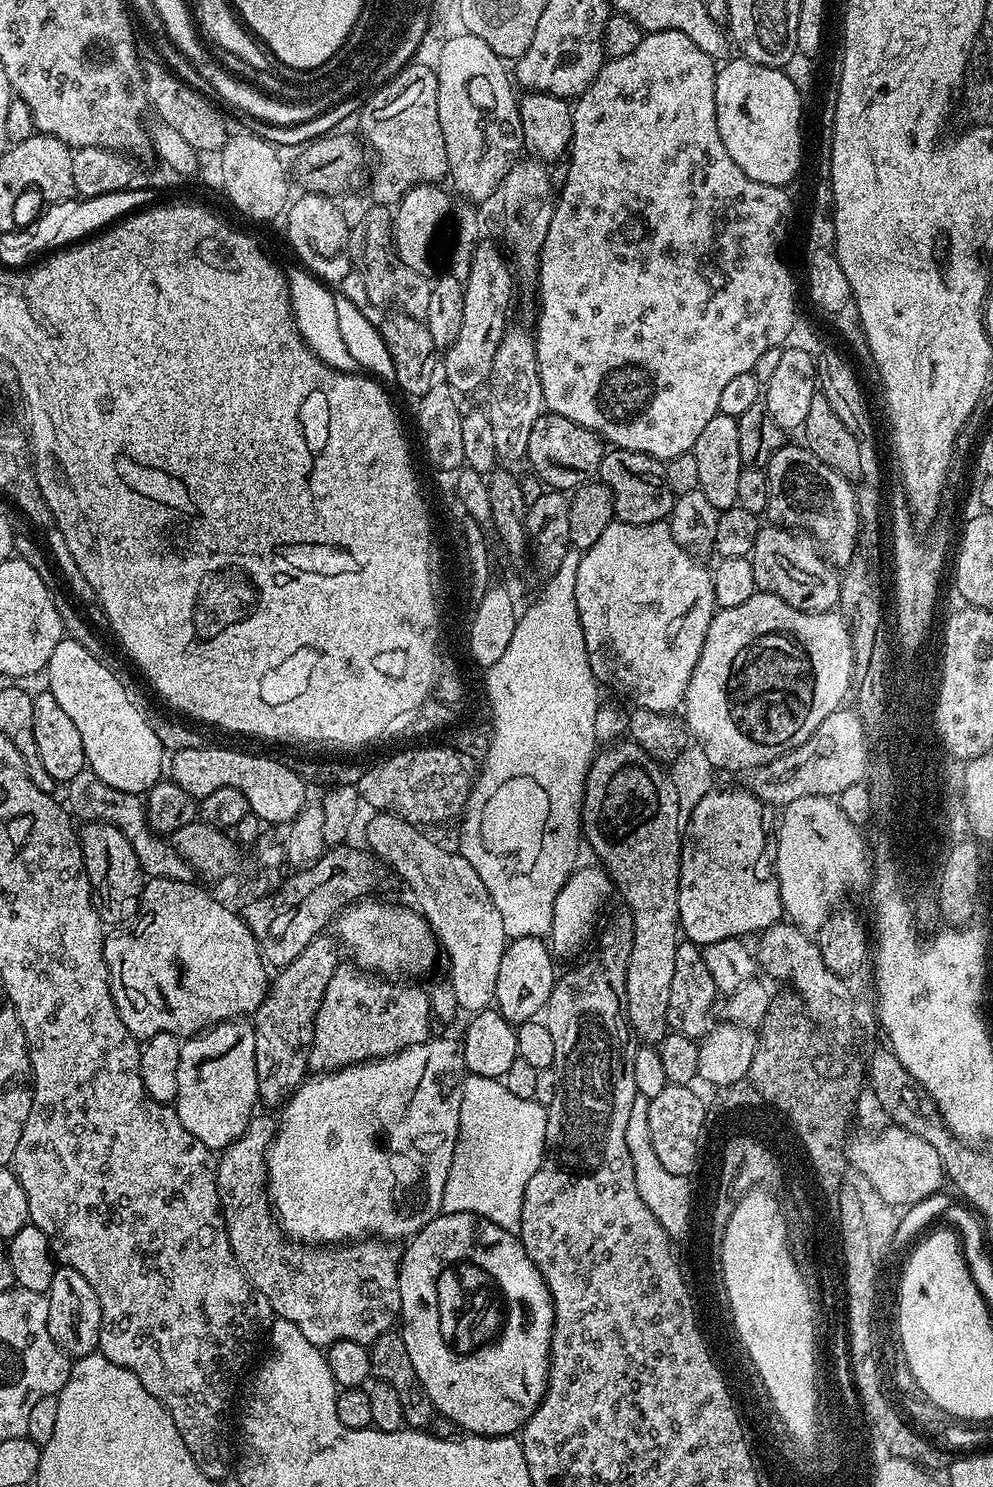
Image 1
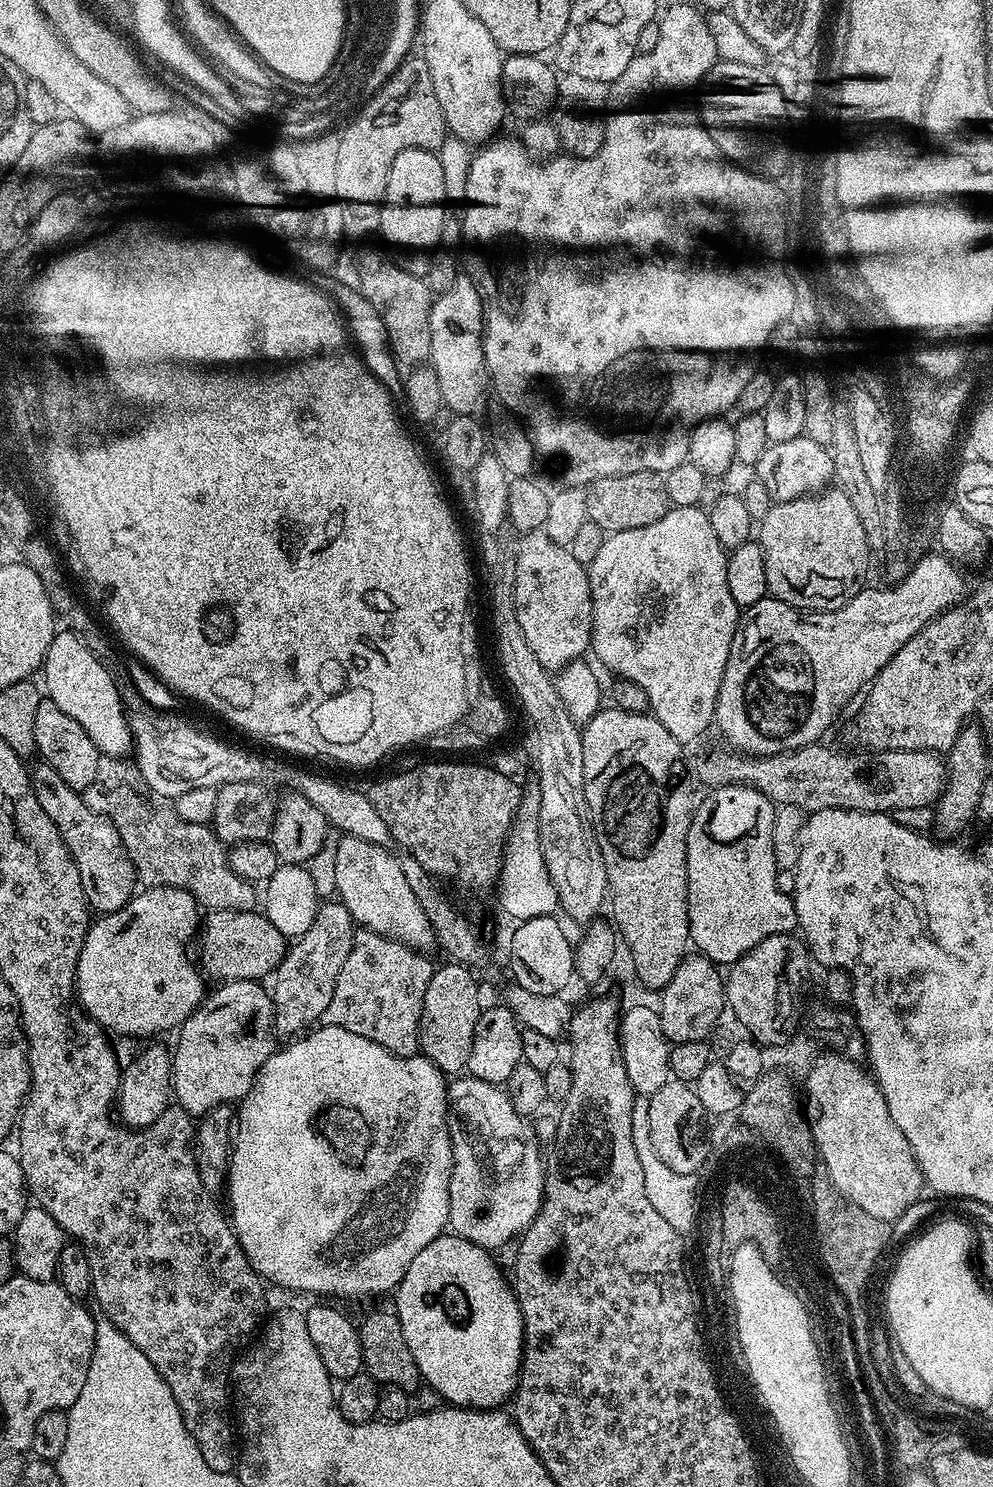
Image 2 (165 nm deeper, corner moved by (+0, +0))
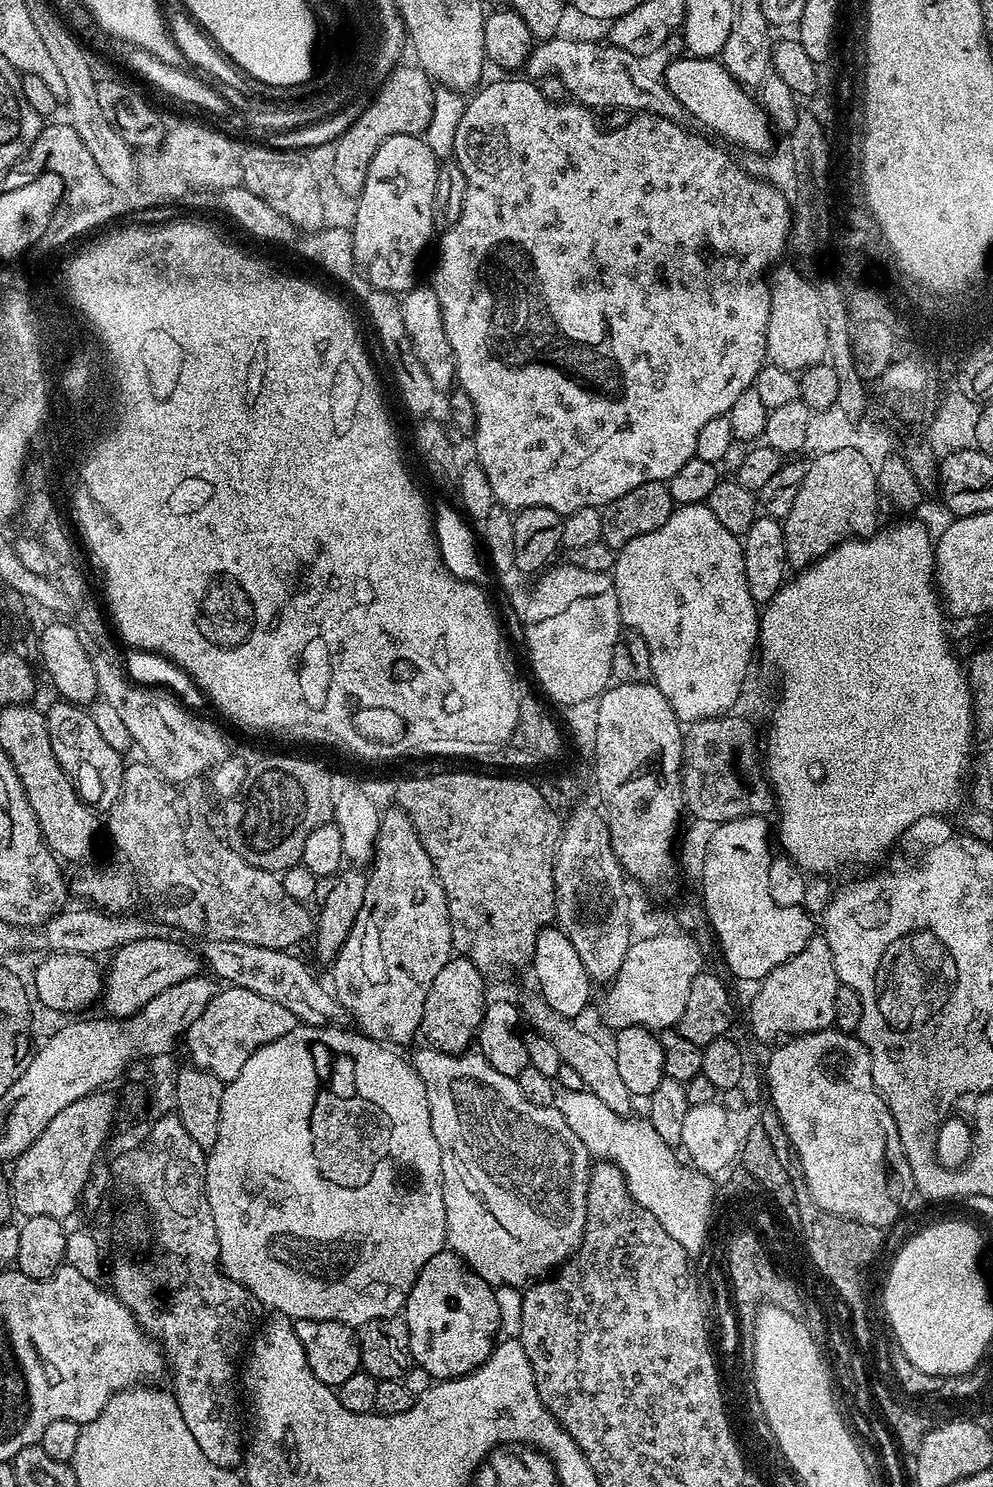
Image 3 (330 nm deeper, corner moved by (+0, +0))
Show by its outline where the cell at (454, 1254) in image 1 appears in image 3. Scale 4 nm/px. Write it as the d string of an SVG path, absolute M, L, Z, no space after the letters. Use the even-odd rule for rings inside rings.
M451 1250L434 1254L418 1274L414 1286L402 1309L402 1315L410 1334L410 1350L414 1364L426 1370L433 1381L453 1380L472 1372L486 1362L497 1343L496 1331L500 1328L500 1304L496 1301L493 1285L483 1280L473 1268L464 1263L461 1256Z

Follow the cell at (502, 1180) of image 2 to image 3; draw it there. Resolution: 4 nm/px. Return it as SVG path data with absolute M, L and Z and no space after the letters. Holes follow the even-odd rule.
M423 1046L410 1056L410 1063L426 1086L426 1098L430 1102L430 1126L434 1126L434 1138L438 1138L438 1150L442 1154L442 1202L446 1202L446 1230L448 1231L447 1247L461 1256L468 1267L473 1268L488 1284L499 1286L509 1284L519 1289L541 1278L560 1267L582 1242L586 1222L588 1221L588 1183L592 1173L593 1161L588 1155L582 1138L570 1130L566 1118L555 1106L534 1106L526 1102L515 1076L498 1074L490 1062L480 1055L479 1051L469 1050L462 1053L443 1052L431 1046Z

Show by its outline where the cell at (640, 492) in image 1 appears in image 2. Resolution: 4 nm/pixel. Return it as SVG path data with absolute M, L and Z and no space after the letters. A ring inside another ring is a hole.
M658 472L607 476L601 480L595 480L586 488L588 523L598 526L605 534L634 530L638 526L658 522L658 518L662 518L662 514L666 514L669 507L664 476Z

